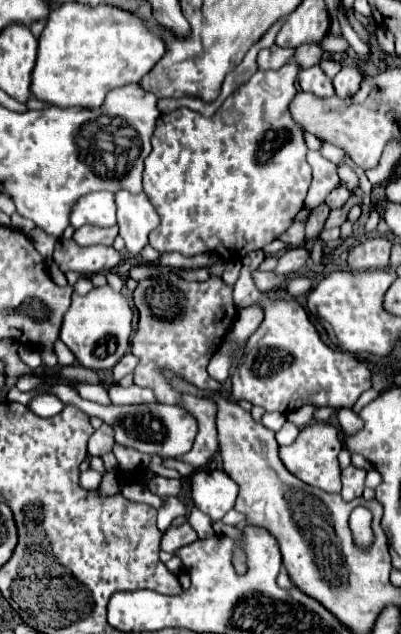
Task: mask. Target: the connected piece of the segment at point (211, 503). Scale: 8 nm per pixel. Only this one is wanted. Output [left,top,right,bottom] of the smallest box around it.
[192,469,238,521]

